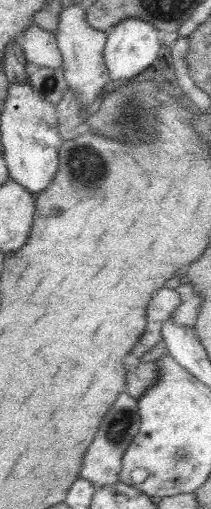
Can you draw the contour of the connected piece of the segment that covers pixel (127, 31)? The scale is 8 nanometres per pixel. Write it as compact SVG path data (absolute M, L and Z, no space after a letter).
M124 18L113 25L108 31L107 42L103 49L104 63L109 78L114 81L126 81L146 71L150 65L155 65L159 55L163 53L160 35L160 31L151 23L140 18Z

